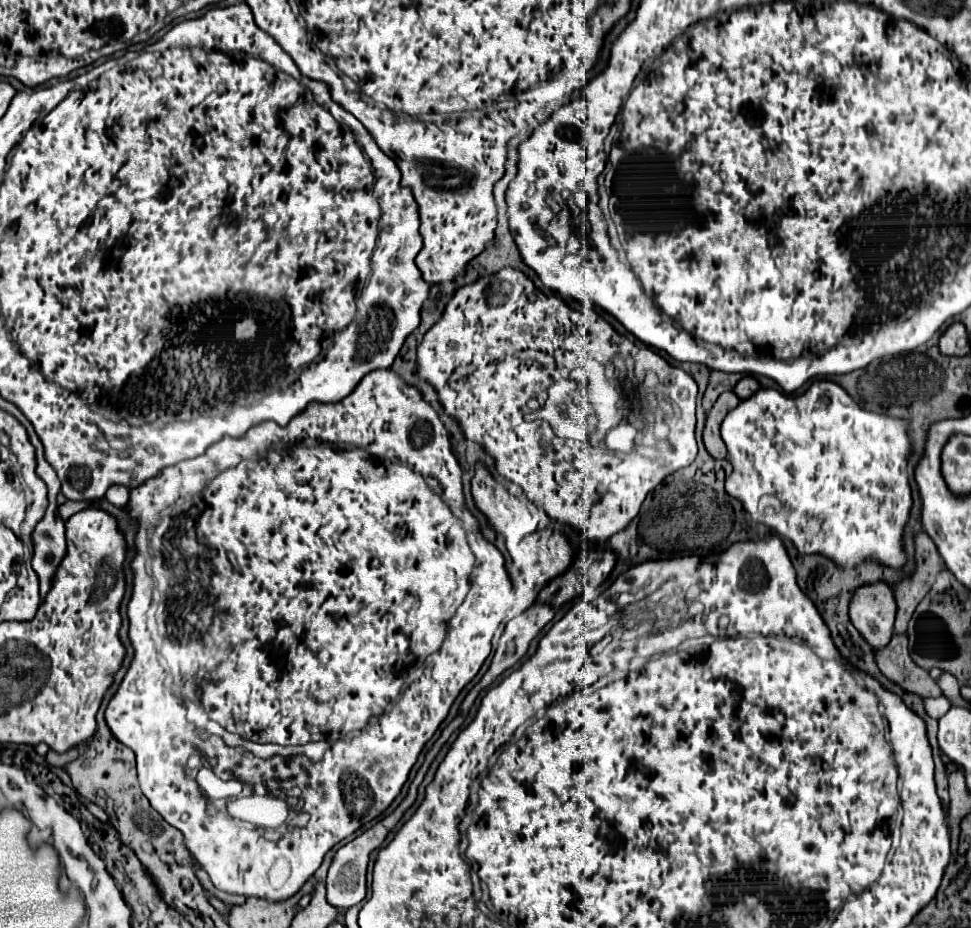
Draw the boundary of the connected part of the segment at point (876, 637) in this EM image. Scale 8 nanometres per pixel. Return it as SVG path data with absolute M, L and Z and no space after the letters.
M884 581L860 585L852 593L850 621L864 633L864 639L872 647L886 645L894 631L896 603L892 587Z

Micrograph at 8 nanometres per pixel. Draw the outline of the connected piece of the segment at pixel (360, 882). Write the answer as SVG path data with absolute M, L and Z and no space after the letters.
M420 777L412 781L406 799L392 811L392 815L380 819L374 827L370 827L368 831L364 831L362 835L358 835L354 841L350 841L350 843L346 843L344 847L338 849L334 861L332 861L330 869L328 869L328 879L326 879L326 889L328 889L326 901L328 901L332 907L336 907L336 909L340 909L340 911L346 911L348 907L360 903L360 901L366 897L366 867L368 867L368 857L370 857L370 853L372 853L374 849L378 849L378 847L382 845L382 841L384 841L386 835L394 829L394 825L400 821L400 817L404 815L404 811L416 801L418 785L420 785Z

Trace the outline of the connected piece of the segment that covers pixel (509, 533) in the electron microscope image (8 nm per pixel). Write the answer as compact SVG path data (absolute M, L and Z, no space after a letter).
M476 463L472 497L476 507L488 517L490 527L506 537L506 543L516 543L536 529L526 501L510 495L482 463Z

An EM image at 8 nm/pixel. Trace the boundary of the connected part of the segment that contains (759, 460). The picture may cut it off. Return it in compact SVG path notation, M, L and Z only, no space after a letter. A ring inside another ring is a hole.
M814 381L806 393L802 395L786 395L780 393L776 389L760 389L756 391L750 399L740 401L732 411L728 411L728 415L722 421L722 439L728 447L728 459L734 467L732 475L726 481L726 489L732 497L740 499L744 503L744 509L750 513L750 517L758 523L764 523L766 527L770 527L772 531L776 531L778 535L790 539L796 549L800 553L822 553L826 557L832 557L832 561L836 561L838 565L856 565L862 563L864 559L872 557L878 559L880 563L888 565L888 567L902 567L906 563L904 551L902 551L902 529L910 517L910 507L912 507L912 497L910 497L910 485L908 485L908 453L910 453L910 441L908 441L908 421L900 421L894 417L886 417L880 413L868 413L864 409L860 409L860 405L848 397L848 393L844 393L844 389L840 389L840 385L832 383L832 381ZM766 493L772 493L780 499L782 507L778 513L770 511L766 515L758 513L758 499Z

